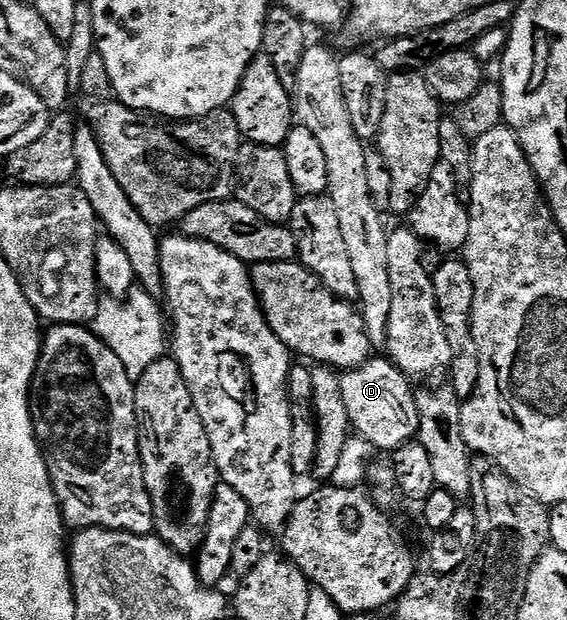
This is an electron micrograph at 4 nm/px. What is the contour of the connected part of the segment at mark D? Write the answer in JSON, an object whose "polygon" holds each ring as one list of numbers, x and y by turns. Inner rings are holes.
{"polygon":[[373,356,363,366,344,371,339,378,339,392,352,429,374,449,393,452,416,437,418,412,415,392,407,376,390,359,382,358]]}

